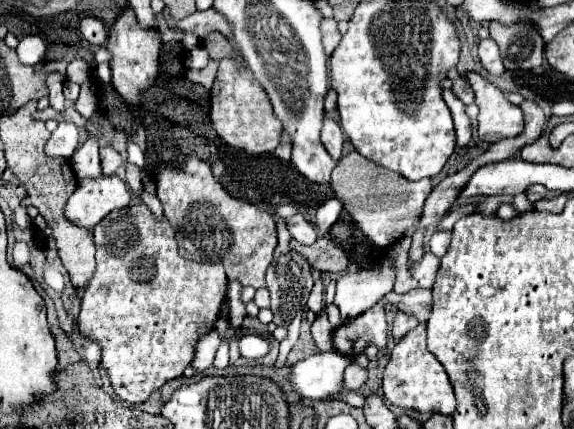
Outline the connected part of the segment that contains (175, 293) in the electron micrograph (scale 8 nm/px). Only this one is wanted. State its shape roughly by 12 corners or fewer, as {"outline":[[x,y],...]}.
{"outline":[[118,175],[64,217],[94,229],[78,329],[136,405],[218,319],[220,263],[182,259]]}

